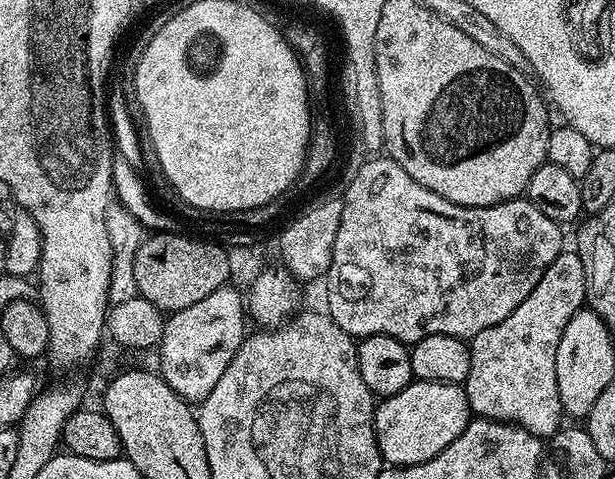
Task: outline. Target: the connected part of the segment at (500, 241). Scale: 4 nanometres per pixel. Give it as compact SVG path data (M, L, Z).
M370 157L370 160L351 177L350 184L346 187L346 195L341 196L340 230L336 233L336 245L332 249L330 268L324 276L327 307L325 310L333 323L344 329L344 333L355 337L387 335L396 337L407 345L419 343L424 337L433 335L447 335L469 341L476 333L484 329L492 329L492 325L504 321L504 317L508 317L508 313L512 313L512 309L516 309L516 305L520 305L520 301L524 301L524 297L528 297L528 293L536 289L536 281L544 277L544 269L548 269L548 265L552 265L552 261L556 261L558 254L564 250L563 228L556 221L552 221L552 217L544 217L544 213L540 213L540 209L536 209L536 205L532 205L525 197L509 199L491 207L456 205L432 193L432 189L424 189L424 185L412 181L412 177L408 177L408 173L404 173L402 166L394 159L378 158L382 157Z

